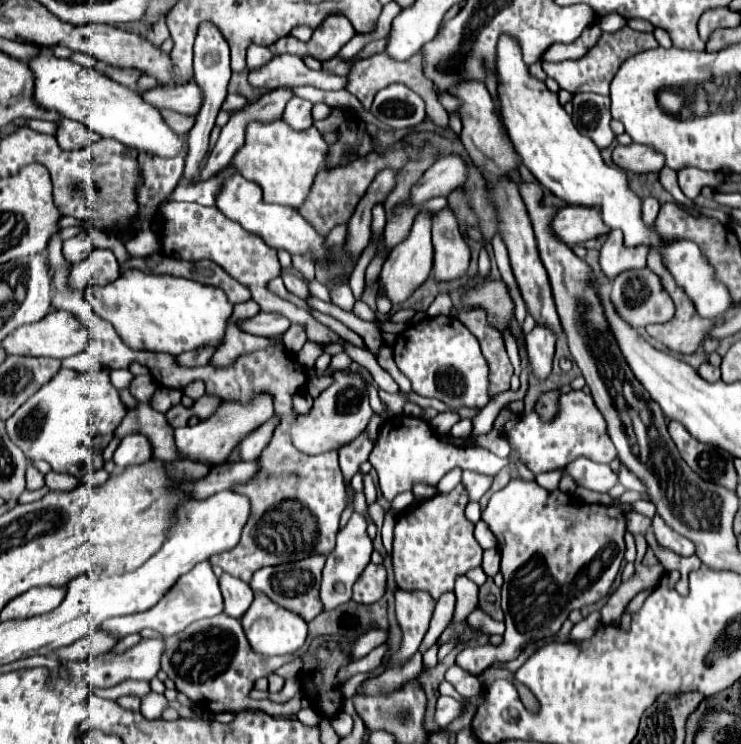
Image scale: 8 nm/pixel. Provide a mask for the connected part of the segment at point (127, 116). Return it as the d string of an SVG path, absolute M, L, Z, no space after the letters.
M41 50L27 64L33 72L33 102L39 108L53 110L61 118L77 120L99 136L115 138L137 150L155 152L157 156L175 156L175 152L179 152L179 134L165 124L159 110L147 104L135 90L117 84L101 70L55 58L49 50Z

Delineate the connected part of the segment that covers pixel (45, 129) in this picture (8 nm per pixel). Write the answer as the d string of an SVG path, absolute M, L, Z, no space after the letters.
M27 119L27 125L35 128L37 132L51 134L51 136L55 136L55 132L57 132L57 122L49 122L49 120Z

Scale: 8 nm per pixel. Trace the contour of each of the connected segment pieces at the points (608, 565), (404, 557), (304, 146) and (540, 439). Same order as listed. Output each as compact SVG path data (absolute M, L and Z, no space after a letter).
M517 478L491 496L487 508L481 512L481 518L495 534L497 548L501 552L501 566L505 576L505 584L501 588L501 608L507 618L507 630L501 646L487 644L477 648L465 648L459 652L457 666L461 666L473 676L481 674L495 662L515 660L527 642L557 634L573 610L581 610L583 606L595 604L603 596L607 596L615 576L621 570L625 554L623 534L627 528L625 514L619 508L585 504L561 490L545 490L537 482L523 482Z
M463 484L451 492L437 494L431 500L415 504L397 516L393 534L393 568L399 588L427 590L435 600L455 588L455 578L481 566L483 548L473 536L473 524L465 518L469 494Z
M283 120L273 122L251 122L245 130L245 144L233 156L231 164L235 170L259 184L265 190L265 200L275 204L285 204L291 208L299 208L313 184L315 174L325 168L327 162L327 142L319 134L315 126L307 130L291 130L291 126Z
M583 390L567 392L559 398L559 416L551 422L541 422L537 412L531 412L527 416L519 418L519 424L509 434L511 448L517 450L519 460L533 472L543 474L557 468L567 466L571 460L583 456L593 462L609 464L613 458L617 458L615 446L611 444L611 438L607 436L607 424L603 424L601 412L595 408L595 402L591 400L591 394L585 394Z

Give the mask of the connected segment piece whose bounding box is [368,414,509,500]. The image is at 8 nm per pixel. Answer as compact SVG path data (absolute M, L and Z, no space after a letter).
M397 414L385 420L385 424L381 426L379 442L372 449L368 461L376 469L378 486L382 487L383 496L387 500L393 500L397 494L405 490L411 490L413 482L437 484L455 466L461 466L463 470L477 470L481 474L495 476L501 468L509 464L509 458L499 458L487 448L459 448L447 444L437 436L437 432L433 436L433 430L425 420L405 414Z

